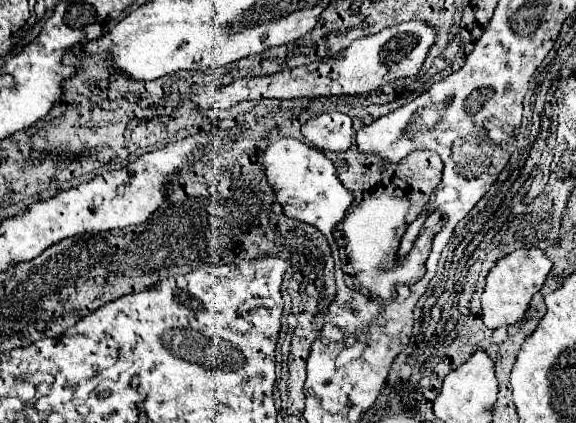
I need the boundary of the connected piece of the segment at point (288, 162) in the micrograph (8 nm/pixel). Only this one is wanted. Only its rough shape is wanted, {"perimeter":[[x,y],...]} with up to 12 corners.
{"perimeter":[[292,137],[260,165],[284,215],[315,226],[332,227],[352,193],[322,151]]}

